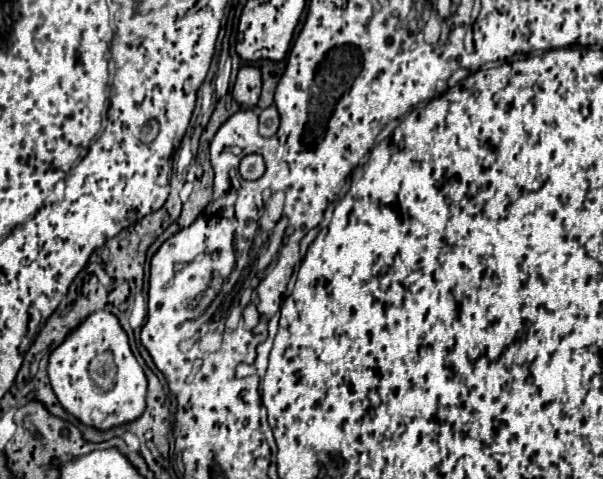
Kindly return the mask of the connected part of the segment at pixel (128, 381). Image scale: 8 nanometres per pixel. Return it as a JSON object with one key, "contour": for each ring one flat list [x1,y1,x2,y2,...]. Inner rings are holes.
{"contour":[[104,310,92,312,64,338,58,348,52,350,48,360,48,376,52,382,52,390,56,392,56,396,60,396,62,406,80,422,98,430,108,430,112,426,132,422,146,408,144,370,134,358,128,336,122,330,118,318],[98,356,102,356,108,364,102,366,98,372,90,372,90,364],[108,374,110,380,104,380]]}

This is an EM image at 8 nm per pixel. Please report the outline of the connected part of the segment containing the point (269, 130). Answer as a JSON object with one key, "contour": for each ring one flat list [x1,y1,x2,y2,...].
{"contour":[[274,106,259,112,259,134,269,138,276,134,280,125,280,116]]}

